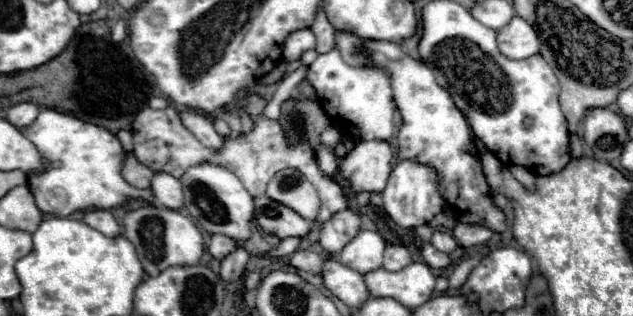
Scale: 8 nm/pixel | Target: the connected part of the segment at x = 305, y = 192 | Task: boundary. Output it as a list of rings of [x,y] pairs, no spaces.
[[[284,169],[274,175],[268,183],[266,195],[294,209],[300,217],[308,221],[316,221],[320,211],[320,199],[314,185],[296,169]]]

